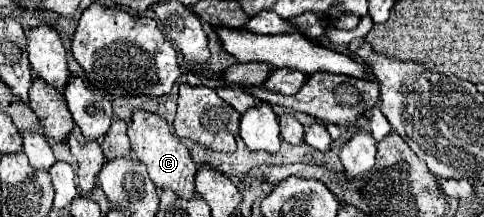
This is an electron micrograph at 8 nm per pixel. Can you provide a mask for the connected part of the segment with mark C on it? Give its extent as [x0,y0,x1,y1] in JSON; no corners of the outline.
[128,109,196,197]

